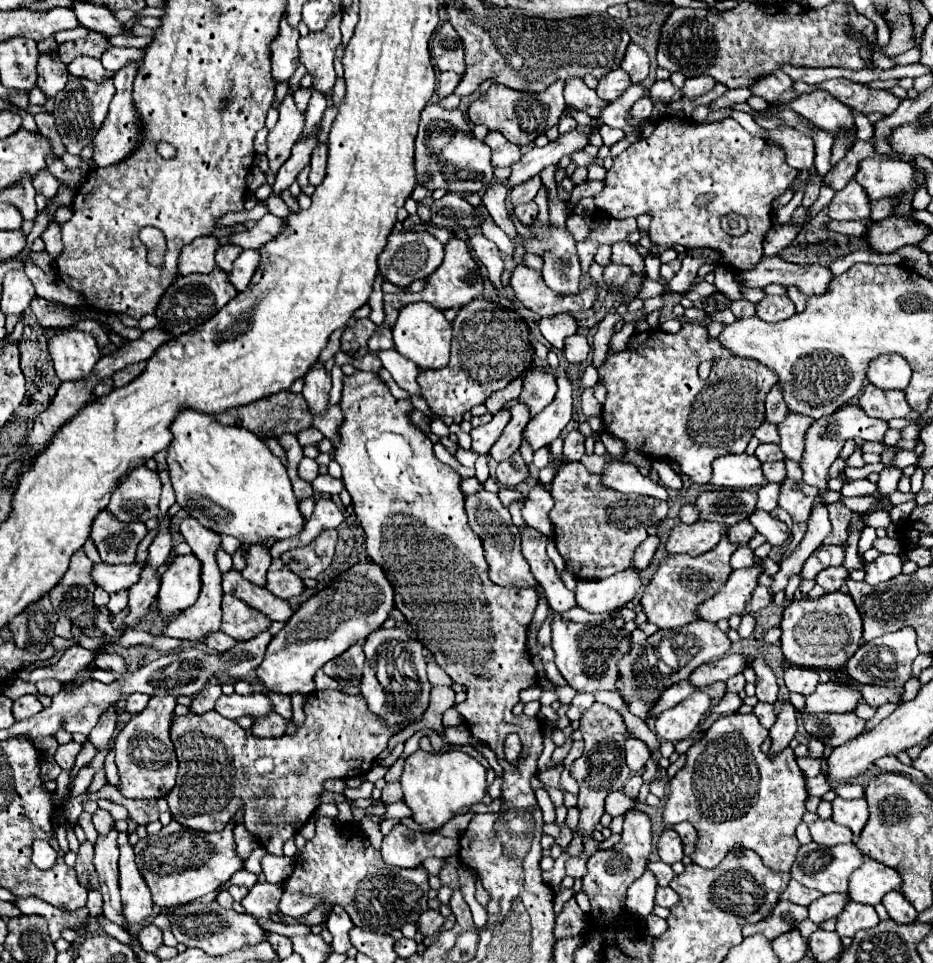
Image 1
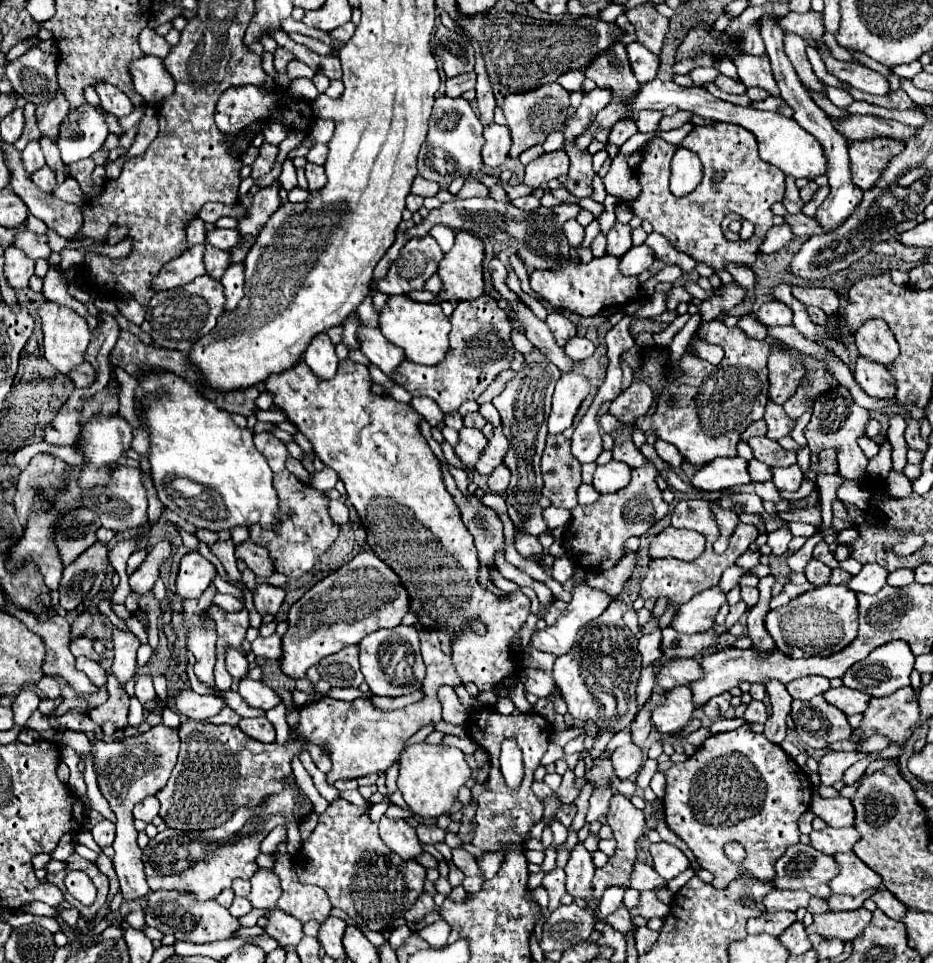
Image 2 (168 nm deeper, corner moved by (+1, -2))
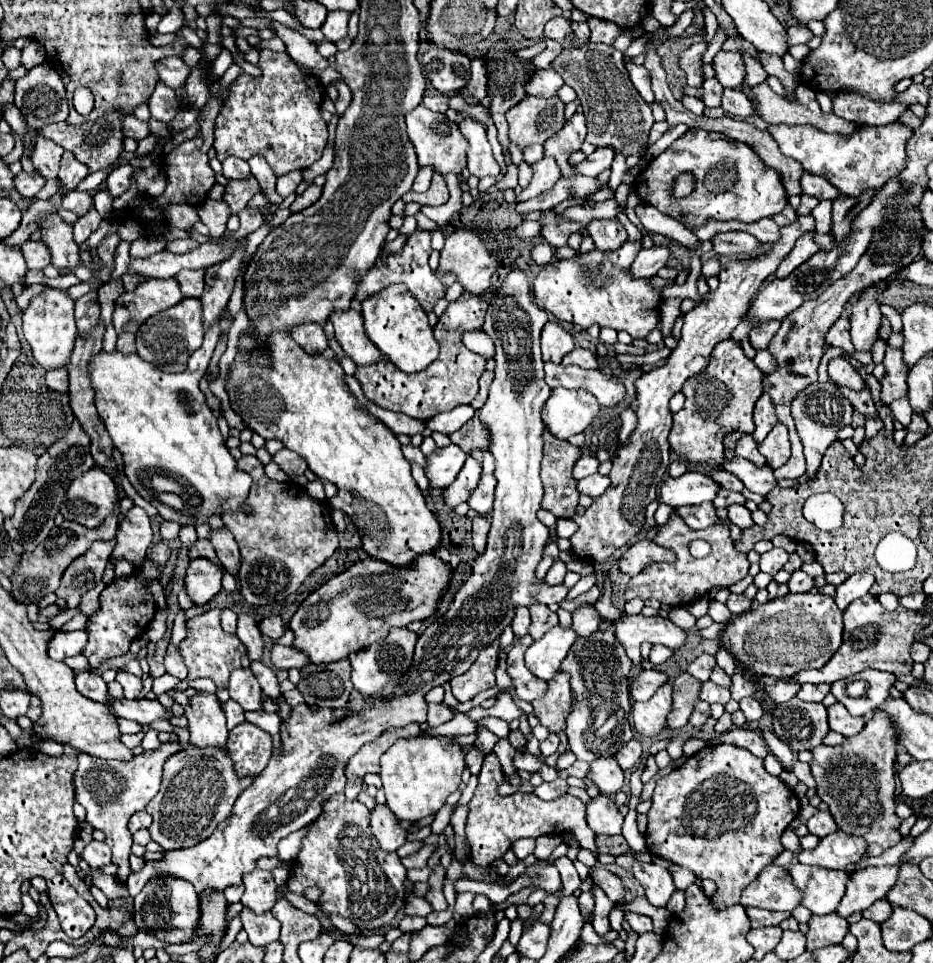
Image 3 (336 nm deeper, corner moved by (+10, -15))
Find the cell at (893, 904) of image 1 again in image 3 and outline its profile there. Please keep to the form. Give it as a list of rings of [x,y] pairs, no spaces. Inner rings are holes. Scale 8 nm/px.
[[[878,899],[878,901],[874,901],[868,909],[864,909],[862,911],[862,915],[866,917],[866,919],[872,919],[872,921],[876,921],[876,923],[882,923],[882,919],[886,919],[886,915],[890,915],[890,903],[886,901],[886,899]]]

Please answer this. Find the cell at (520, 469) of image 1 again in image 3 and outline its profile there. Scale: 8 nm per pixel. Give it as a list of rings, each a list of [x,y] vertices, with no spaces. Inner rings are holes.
[[[482,473],[478,487],[474,489],[474,493],[468,499],[470,509],[474,509],[480,515],[488,515],[490,507],[494,503],[494,487],[496,487],[496,477]]]

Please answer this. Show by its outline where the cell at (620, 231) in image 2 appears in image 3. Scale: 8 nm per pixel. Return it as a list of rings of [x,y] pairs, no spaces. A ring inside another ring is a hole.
[[[594,219],[586,225],[590,237],[600,251],[616,251],[626,241],[626,229],[618,219]]]

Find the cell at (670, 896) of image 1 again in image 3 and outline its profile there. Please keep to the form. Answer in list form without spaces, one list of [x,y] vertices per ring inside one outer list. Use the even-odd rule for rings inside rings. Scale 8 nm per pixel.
[[[626,911],[626,921],[640,935],[646,933],[646,931],[650,931],[650,927],[652,927],[652,919],[650,917],[640,915],[640,913],[632,913],[632,911]]]

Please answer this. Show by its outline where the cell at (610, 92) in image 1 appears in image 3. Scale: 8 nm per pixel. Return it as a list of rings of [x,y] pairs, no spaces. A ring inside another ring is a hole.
[[[574,113],[570,121],[566,121],[566,125],[544,143],[544,155],[554,157],[558,161],[562,169],[562,177],[576,175],[576,171],[572,171],[572,165],[568,163],[568,157],[582,147],[584,137],[586,137],[584,115]]]

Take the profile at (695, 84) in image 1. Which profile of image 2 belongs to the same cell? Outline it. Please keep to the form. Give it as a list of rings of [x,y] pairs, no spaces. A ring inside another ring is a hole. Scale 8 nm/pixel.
[[[719,74],[719,76],[717,76],[715,86],[717,86],[719,90],[727,92],[727,94],[745,94],[745,90],[747,90],[741,82],[735,82],[735,80],[731,80],[731,78],[723,76],[723,74]]]

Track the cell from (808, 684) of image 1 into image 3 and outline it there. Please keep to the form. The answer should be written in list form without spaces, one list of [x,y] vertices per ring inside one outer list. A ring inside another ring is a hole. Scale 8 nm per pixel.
[[[806,683],[806,685],[802,685],[798,697],[802,701],[822,701],[828,693],[830,693],[830,683],[820,683],[820,685]]]

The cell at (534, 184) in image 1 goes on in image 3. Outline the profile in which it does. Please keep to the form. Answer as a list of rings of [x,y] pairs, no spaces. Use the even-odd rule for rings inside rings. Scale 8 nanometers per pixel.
[[[542,157],[540,161],[536,161],[532,165],[534,169],[534,177],[530,181],[530,185],[526,189],[522,189],[522,193],[518,195],[518,201],[528,201],[536,195],[540,195],[542,191],[548,191],[560,177],[560,167],[556,165],[556,159],[550,159],[550,157]]]

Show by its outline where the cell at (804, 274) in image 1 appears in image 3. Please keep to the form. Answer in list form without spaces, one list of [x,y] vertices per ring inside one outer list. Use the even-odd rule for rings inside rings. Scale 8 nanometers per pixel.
[[[846,317],[838,319],[838,323],[834,323],[834,327],[830,327],[830,331],[826,335],[826,341],[834,347],[842,347],[848,353],[852,353],[854,345],[850,341],[850,321]]]

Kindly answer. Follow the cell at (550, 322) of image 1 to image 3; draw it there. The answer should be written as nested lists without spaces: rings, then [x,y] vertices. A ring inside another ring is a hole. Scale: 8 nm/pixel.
[[[548,321],[546,327],[542,329],[542,359],[560,363],[564,355],[568,355],[572,349],[574,349],[572,335],[558,321]]]

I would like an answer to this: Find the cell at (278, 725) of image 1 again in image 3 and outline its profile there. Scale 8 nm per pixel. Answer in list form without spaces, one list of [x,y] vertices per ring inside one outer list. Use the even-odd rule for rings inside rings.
[[[248,721],[230,731],[226,747],[240,779],[256,777],[272,757],[272,737]]]

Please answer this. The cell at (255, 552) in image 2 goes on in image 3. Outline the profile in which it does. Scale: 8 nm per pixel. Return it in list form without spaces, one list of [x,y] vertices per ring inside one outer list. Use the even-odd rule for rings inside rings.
[[[222,527],[222,529],[210,529],[210,541],[216,549],[216,555],[220,559],[220,563],[224,565],[224,569],[228,573],[238,573],[240,567],[240,553],[238,553],[238,543],[234,541],[232,533]]]

